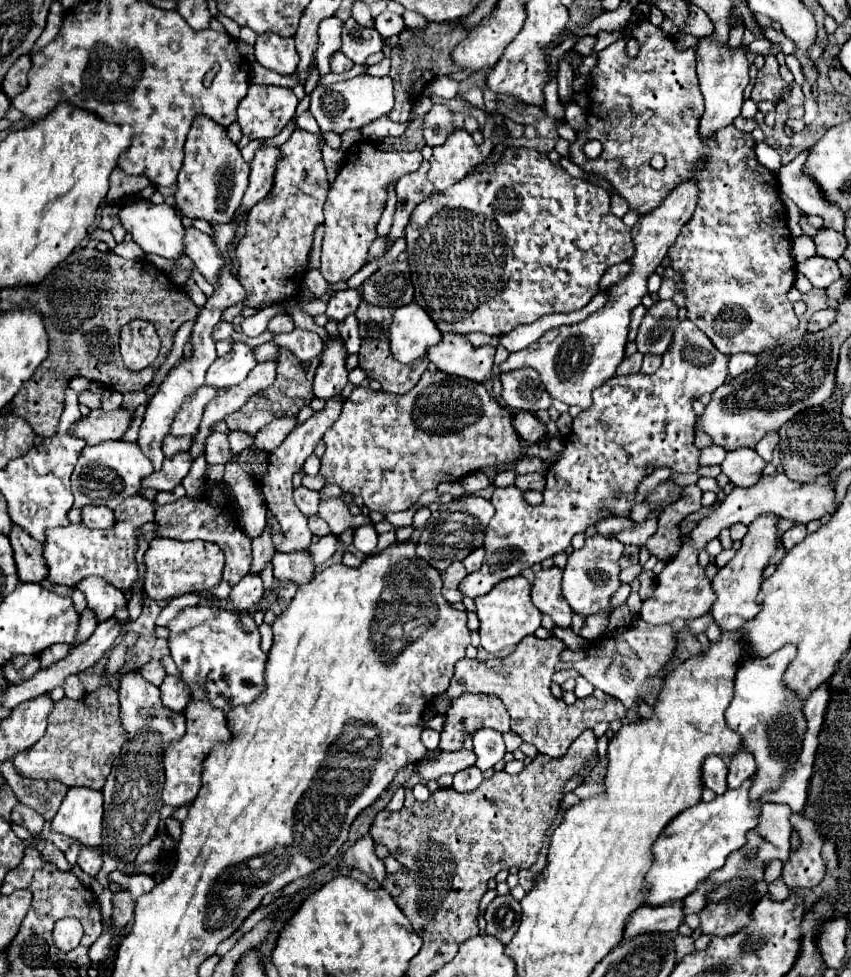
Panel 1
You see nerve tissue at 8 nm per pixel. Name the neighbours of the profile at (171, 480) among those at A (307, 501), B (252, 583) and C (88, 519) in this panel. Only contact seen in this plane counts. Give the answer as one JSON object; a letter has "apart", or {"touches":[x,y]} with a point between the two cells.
{"A":"apart","B":"apart","C":"apart"}

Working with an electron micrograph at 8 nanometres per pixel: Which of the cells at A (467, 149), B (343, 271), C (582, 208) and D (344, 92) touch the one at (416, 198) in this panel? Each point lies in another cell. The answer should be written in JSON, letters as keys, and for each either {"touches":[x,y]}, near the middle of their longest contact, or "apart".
{"A":{"touches":[428,177]},"B":{"touches":[411,171]},"C":{"touches":[414,209]},"D":"apart"}

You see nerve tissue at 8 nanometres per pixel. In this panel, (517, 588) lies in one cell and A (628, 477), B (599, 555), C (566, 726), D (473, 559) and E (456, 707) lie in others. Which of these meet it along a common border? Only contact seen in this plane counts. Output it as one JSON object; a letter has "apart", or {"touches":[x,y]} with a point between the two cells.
{"A":{"touches":[496,583]},"B":"apart","C":{"touches":[525,637]},"D":"apart","E":"apart"}

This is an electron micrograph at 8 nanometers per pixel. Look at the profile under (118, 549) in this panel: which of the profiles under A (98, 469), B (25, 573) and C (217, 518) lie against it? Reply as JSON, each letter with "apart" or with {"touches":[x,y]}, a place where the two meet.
{"A":{"touches":[124,500]},"B":{"touches":[44,561]},"C":{"touches":[153,513]}}

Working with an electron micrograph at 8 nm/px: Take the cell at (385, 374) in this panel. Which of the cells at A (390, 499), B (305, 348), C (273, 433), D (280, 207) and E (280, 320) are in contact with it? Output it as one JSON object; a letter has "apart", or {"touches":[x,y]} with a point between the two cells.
{"A":{"touches":[408,390]},"B":"apart","C":"apart","D":"apart","E":"apart"}

